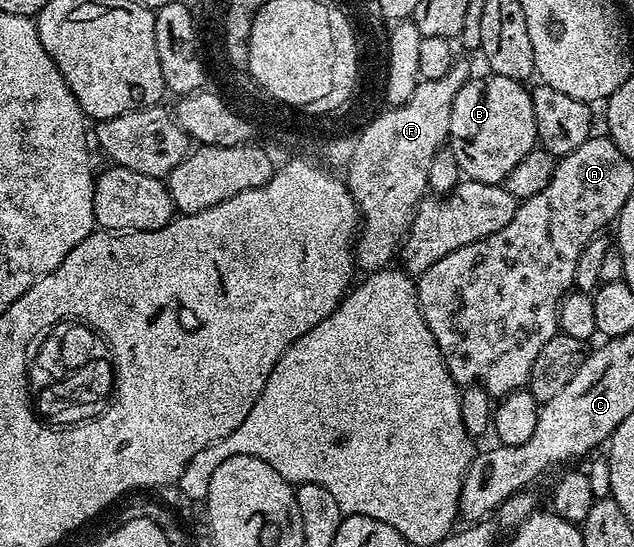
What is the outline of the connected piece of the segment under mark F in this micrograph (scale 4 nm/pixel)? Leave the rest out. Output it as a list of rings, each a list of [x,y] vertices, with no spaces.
[[[457,59],[446,78],[421,80],[408,101],[385,107],[385,112],[374,115],[355,137],[349,158],[352,176],[346,183],[362,221],[354,244],[354,260],[361,273],[378,272],[395,261],[392,259],[404,235],[409,235],[416,209],[429,191],[430,161],[448,139],[454,98],[469,78],[467,62]]]

